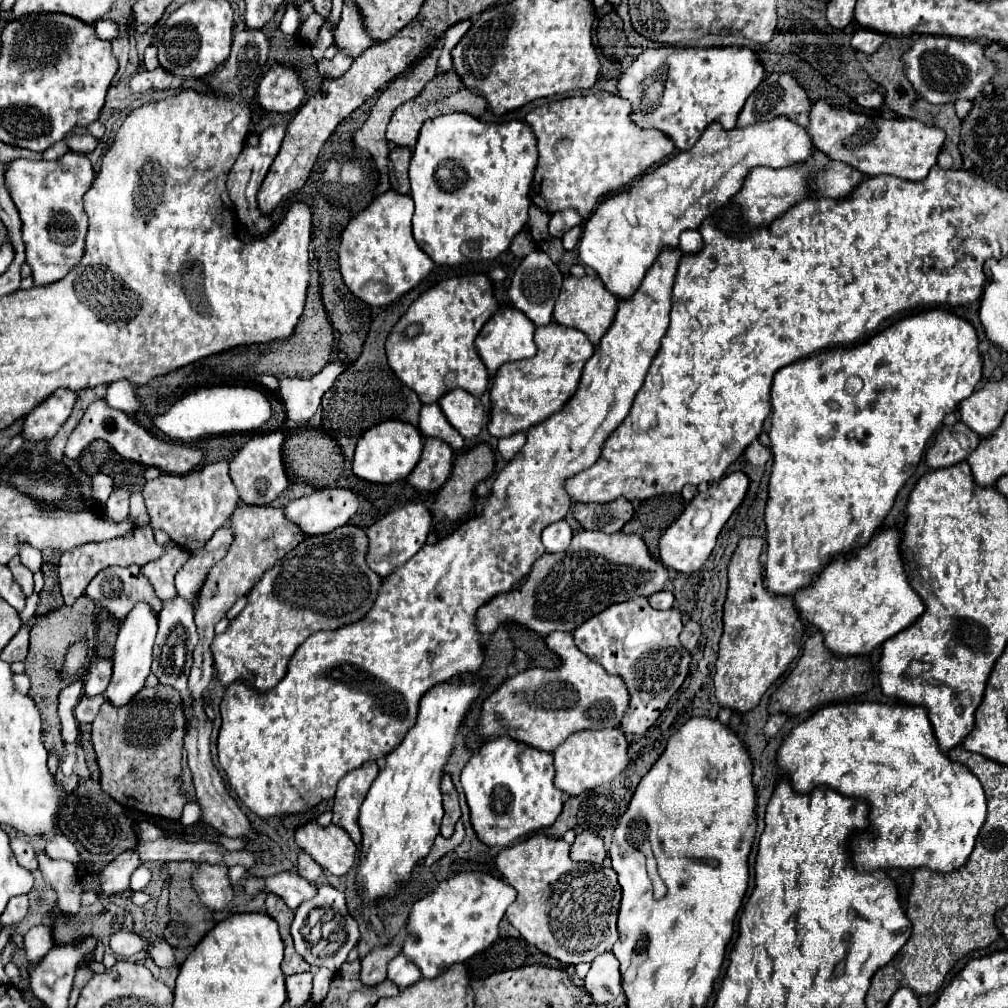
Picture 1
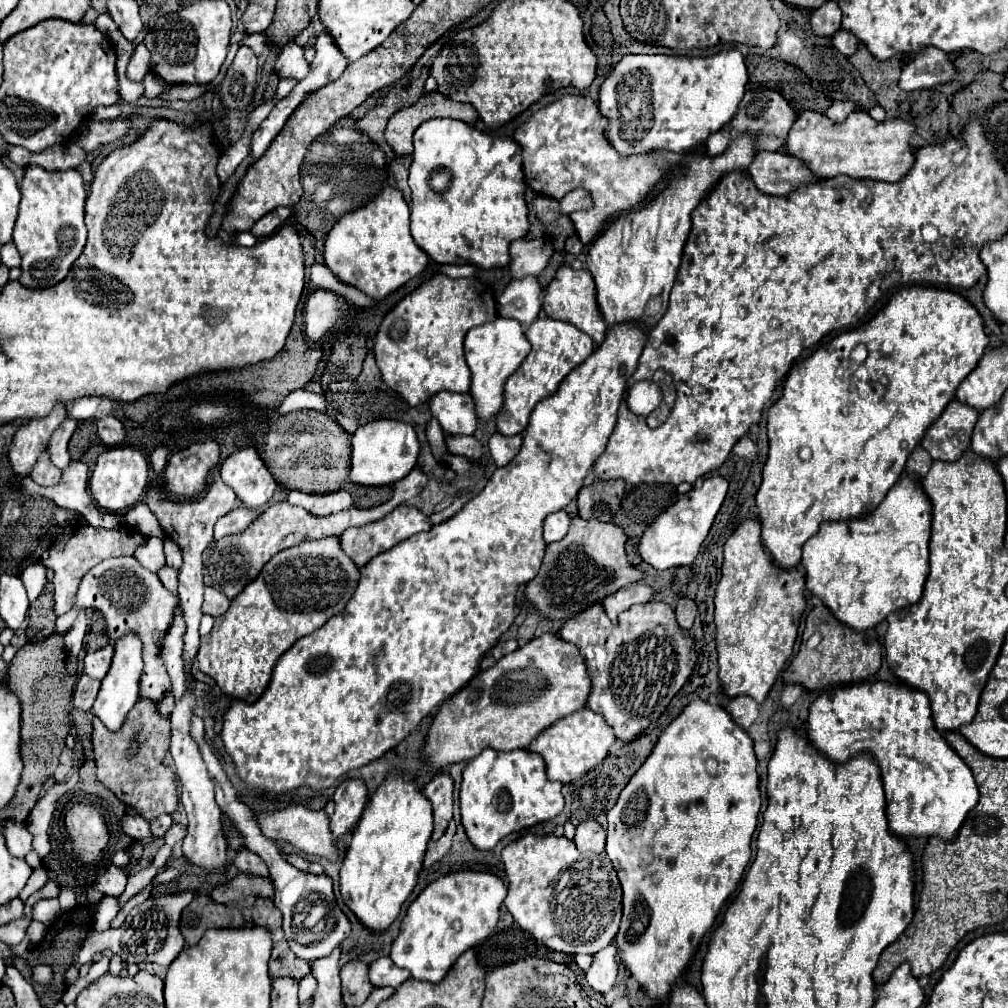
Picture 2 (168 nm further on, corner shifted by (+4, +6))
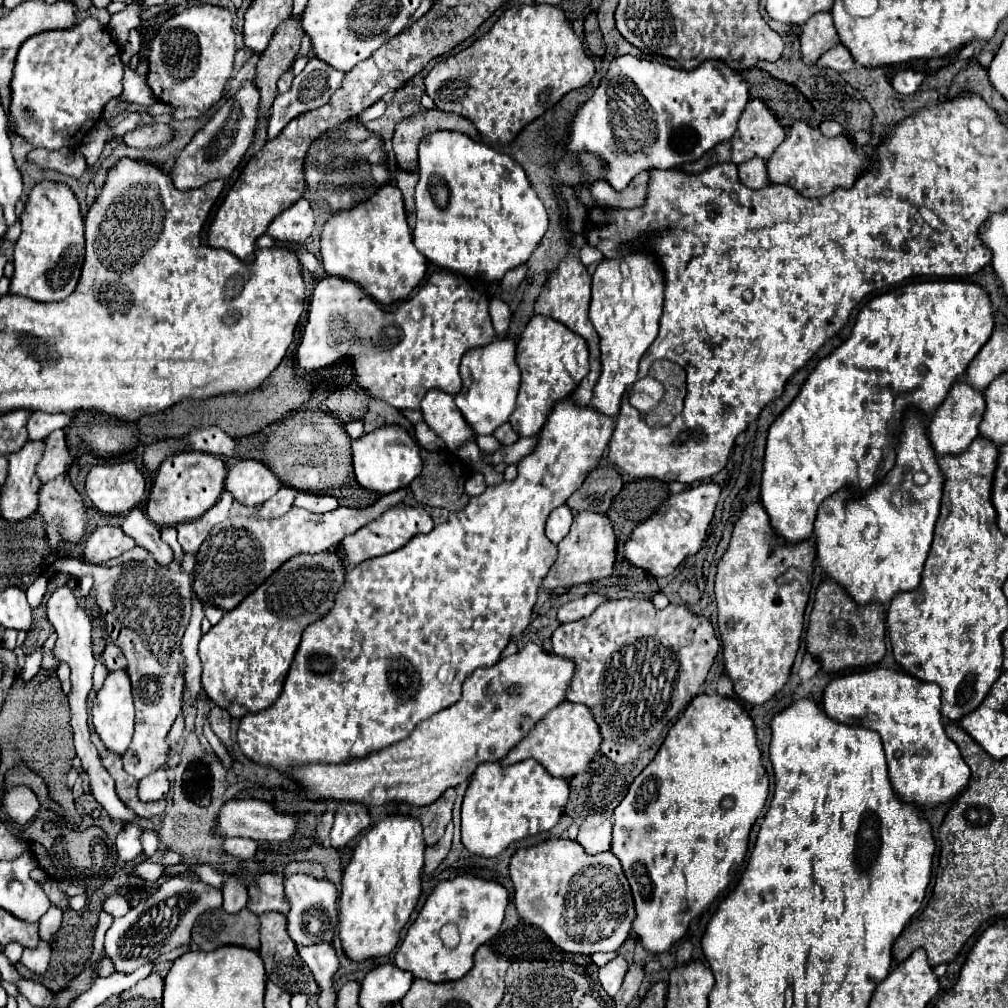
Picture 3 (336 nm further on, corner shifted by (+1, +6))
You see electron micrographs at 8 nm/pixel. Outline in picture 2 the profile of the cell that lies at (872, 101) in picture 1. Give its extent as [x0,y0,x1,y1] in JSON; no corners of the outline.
[827,101,857,121]

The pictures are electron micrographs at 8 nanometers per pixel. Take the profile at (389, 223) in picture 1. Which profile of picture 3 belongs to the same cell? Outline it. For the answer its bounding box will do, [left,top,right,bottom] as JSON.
[320,183,426,305]

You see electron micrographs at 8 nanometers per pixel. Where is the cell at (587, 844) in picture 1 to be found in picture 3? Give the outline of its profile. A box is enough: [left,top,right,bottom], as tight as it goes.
[576,815,612,855]

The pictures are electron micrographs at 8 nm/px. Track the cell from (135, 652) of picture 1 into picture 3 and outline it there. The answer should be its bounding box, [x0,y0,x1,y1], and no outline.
[92,671,134,755]

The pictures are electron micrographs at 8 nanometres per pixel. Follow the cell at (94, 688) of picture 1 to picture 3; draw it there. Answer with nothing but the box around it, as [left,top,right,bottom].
[102,643,126,671]

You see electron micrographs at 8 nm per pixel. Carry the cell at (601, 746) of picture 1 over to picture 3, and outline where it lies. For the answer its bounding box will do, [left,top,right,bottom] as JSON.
[500,701,602,779]

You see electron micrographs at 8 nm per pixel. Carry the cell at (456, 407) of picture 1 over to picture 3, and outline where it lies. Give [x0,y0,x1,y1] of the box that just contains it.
[420,391,474,451]

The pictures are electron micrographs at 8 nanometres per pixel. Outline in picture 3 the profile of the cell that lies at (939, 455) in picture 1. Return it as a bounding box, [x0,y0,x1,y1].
[928,381,986,455]

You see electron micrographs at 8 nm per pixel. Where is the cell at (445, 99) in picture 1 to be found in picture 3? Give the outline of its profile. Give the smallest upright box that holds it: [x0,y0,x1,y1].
[394,109,478,171]

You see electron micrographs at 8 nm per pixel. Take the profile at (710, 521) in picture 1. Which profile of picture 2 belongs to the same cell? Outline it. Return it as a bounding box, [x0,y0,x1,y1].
[639,477,729,569]

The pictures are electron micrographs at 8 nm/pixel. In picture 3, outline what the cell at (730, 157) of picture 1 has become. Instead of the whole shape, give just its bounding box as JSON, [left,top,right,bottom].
[588,249,664,419]

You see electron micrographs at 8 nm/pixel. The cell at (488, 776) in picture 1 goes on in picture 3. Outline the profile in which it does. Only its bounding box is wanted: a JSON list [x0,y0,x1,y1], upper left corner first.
[462,759,568,857]

